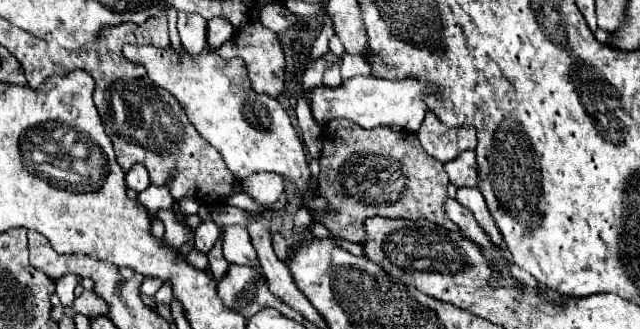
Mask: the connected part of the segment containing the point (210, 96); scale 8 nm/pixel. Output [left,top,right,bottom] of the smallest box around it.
[123,44,309,194]

